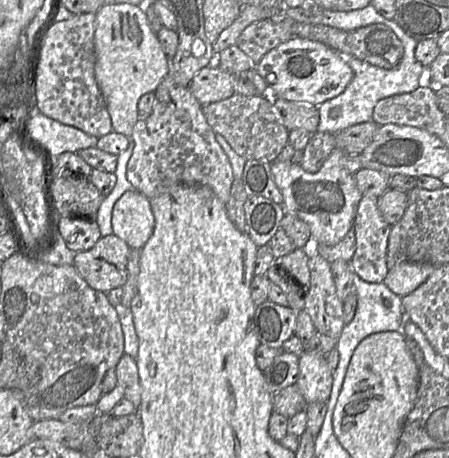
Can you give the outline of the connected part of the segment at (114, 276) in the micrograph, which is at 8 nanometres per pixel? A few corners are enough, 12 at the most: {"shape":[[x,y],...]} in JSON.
{"shape":[[118,236],[101,237],[77,252],[77,272],[108,293],[127,281],[131,248]]}

